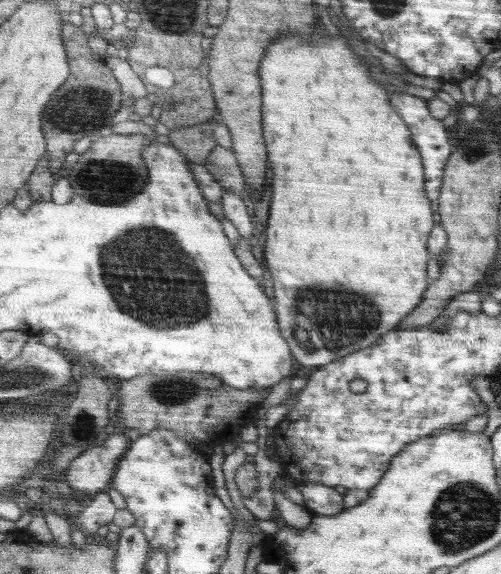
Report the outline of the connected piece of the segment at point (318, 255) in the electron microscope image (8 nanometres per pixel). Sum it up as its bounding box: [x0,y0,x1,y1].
[259,35,433,369]

